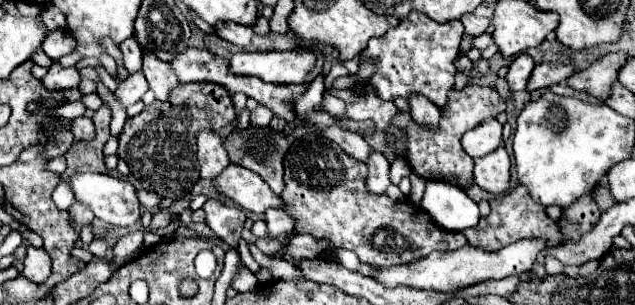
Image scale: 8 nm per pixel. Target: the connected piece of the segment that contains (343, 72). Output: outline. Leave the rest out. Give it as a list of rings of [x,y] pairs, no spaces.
[[[334,63],[330,72],[325,76],[325,92],[330,91],[330,87],[334,80],[341,76],[346,76],[349,74],[348,69],[341,63]]]

